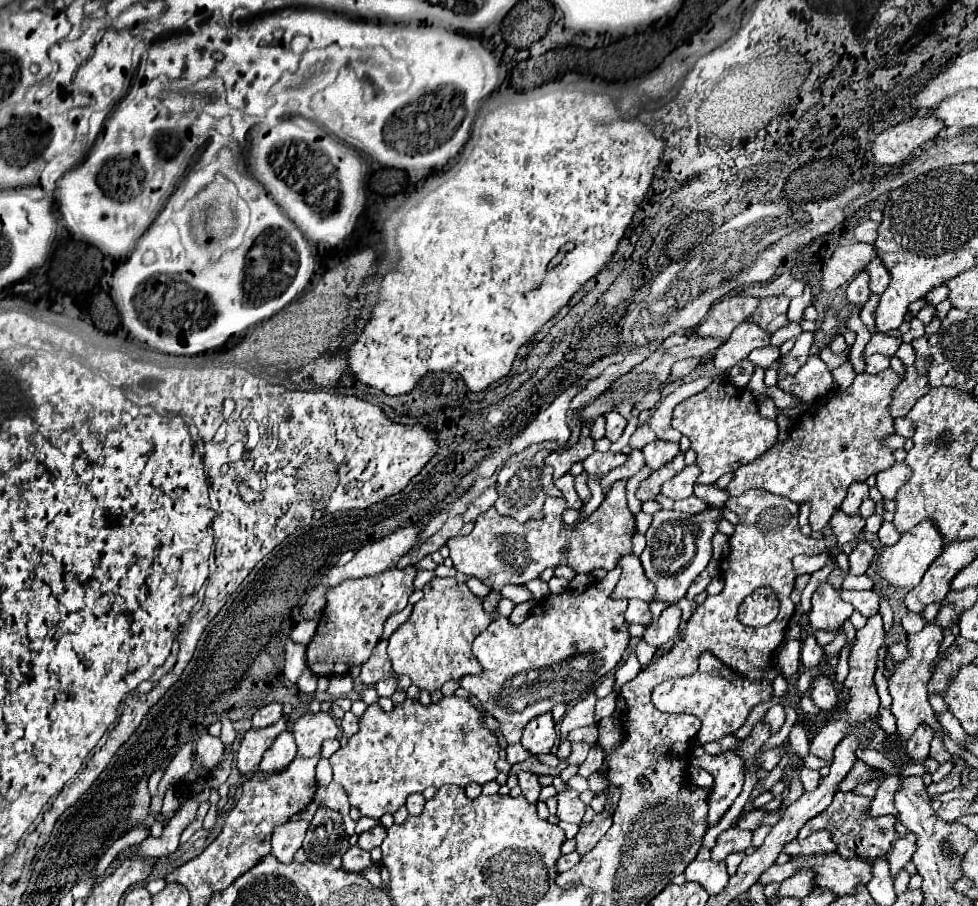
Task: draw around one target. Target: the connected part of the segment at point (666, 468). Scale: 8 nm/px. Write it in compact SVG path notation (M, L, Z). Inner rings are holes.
M678 454L678 456L674 456L674 460L670 460L668 464L660 466L658 470L654 470L654 472L638 486L636 498L642 500L642 502L644 502L644 500L654 500L656 494L660 492L660 486L662 486L666 480L670 480L672 476L676 476L682 468L684 468L684 456Z

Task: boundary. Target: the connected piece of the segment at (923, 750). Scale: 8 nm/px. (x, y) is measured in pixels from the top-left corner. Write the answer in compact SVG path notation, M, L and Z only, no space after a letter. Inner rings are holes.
M920 724L912 738L906 742L906 754L912 762L924 762L930 752L930 742L934 738L934 732L928 724Z

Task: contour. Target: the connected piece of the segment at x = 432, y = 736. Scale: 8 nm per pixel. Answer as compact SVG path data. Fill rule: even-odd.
M448 696L448 698L442 698L442 702L438 702L438 704L430 704L430 706L422 706L420 702L404 700L400 706L394 706L394 710L392 710L390 714L386 714L378 704L368 706L368 708L366 708L366 712L364 712L364 716L360 718L360 730L358 730L358 732L348 740L348 744L346 744L346 746L342 746L336 754L332 754L332 756L330 756L330 766L332 766L332 770L334 770L334 782L338 782L338 784L346 790L346 794L348 794L348 798L350 798L350 804L352 804L352 806L356 806L356 808L362 812L362 816L368 816L368 818L378 820L378 818L380 818L382 814L386 814L386 812L394 814L400 806L404 806L404 802L406 802L406 798L408 798L410 794L424 792L424 788L428 788L428 786L444 786L444 784L466 786L468 782L486 784L486 782L494 780L494 778L496 778L496 774L498 774L498 770L496 770L496 766L494 766L494 764L496 764L496 760L498 760L498 750L500 750L498 740L496 740L494 732L492 732L492 730L482 722L482 712L480 712L478 708L474 708L466 698Z

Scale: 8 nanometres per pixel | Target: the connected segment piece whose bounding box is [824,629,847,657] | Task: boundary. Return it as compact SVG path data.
M843 629L840 630L836 638L827 646L824 647L825 657L835 656L840 652L841 648L845 645L847 636Z

